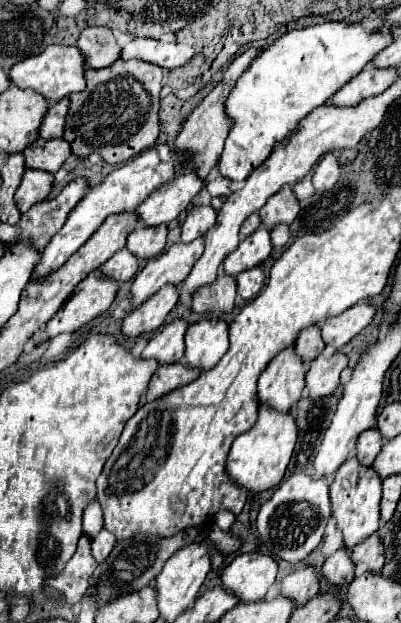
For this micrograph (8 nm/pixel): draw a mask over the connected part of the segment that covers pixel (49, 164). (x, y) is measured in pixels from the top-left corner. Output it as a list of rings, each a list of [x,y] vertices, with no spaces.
[[[37,139],[25,151],[27,167],[57,173],[71,155],[71,145],[65,139]]]

